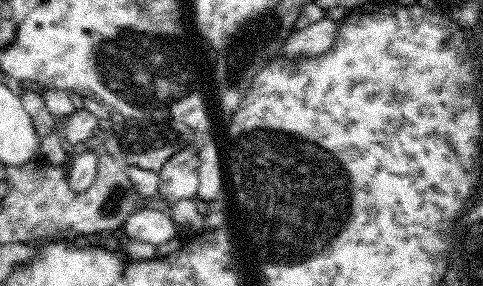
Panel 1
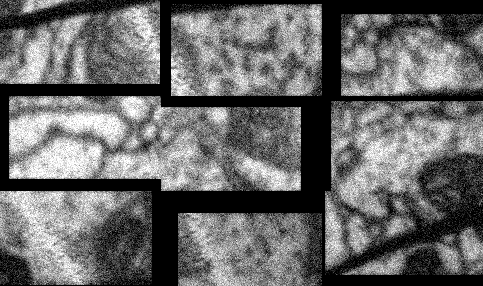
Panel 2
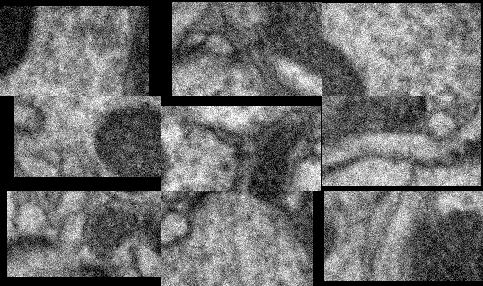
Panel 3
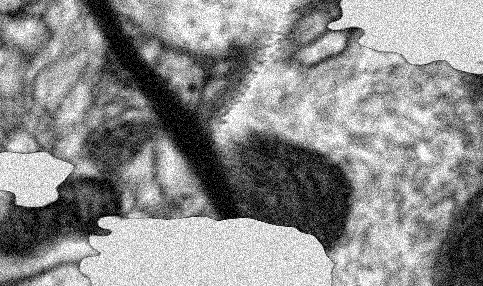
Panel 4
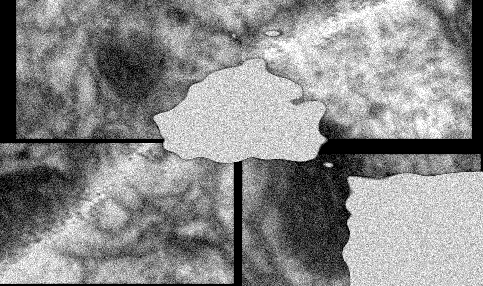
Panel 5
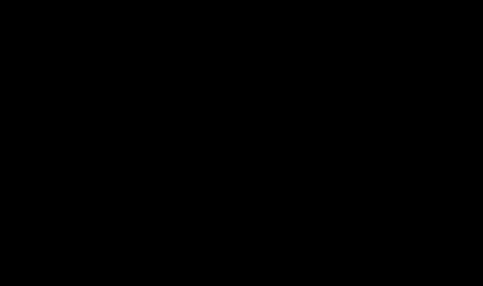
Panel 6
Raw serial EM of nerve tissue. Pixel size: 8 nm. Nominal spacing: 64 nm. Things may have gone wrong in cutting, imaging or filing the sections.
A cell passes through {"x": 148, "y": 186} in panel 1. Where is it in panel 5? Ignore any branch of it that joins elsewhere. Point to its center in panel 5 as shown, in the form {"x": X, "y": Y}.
{"x": 128, "y": 196}

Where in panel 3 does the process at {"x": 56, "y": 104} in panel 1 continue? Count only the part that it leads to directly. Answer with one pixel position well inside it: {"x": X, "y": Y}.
{"x": 32, "y": 165}

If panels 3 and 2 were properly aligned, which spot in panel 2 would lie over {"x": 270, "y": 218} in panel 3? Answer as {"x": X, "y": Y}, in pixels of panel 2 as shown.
{"x": 457, "y": 61}

